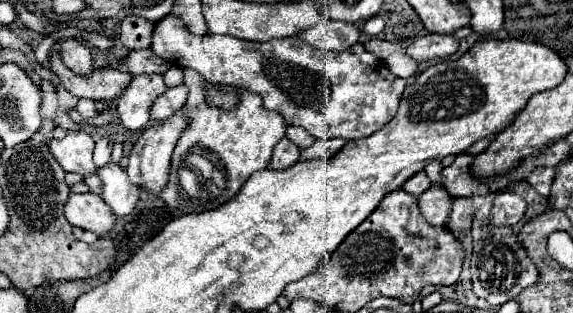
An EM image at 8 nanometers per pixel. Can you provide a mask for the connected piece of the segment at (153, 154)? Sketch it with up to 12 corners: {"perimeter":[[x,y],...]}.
{"perimeter":[[183,109],[141,133],[129,155],[131,183],[159,193],[189,127]]}

